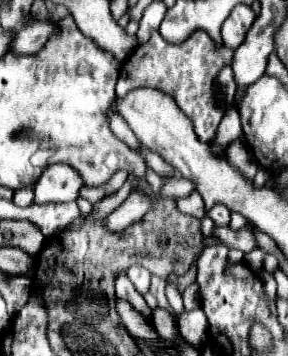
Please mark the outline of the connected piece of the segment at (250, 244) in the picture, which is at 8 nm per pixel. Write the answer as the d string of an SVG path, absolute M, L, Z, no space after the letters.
M250 224L244 226L242 230L232 230L232 228L228 228L228 226L216 228L214 236L216 236L218 240L222 240L228 248L238 248L238 250L242 250L244 254L256 248L254 226L250 226Z

